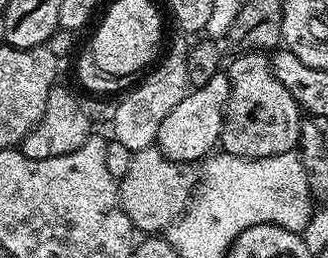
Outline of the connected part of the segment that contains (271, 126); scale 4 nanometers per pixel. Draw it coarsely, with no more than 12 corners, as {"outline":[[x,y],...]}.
{"outline":[[272,60],[227,65],[220,148],[236,157],[292,153],[303,110]]}

